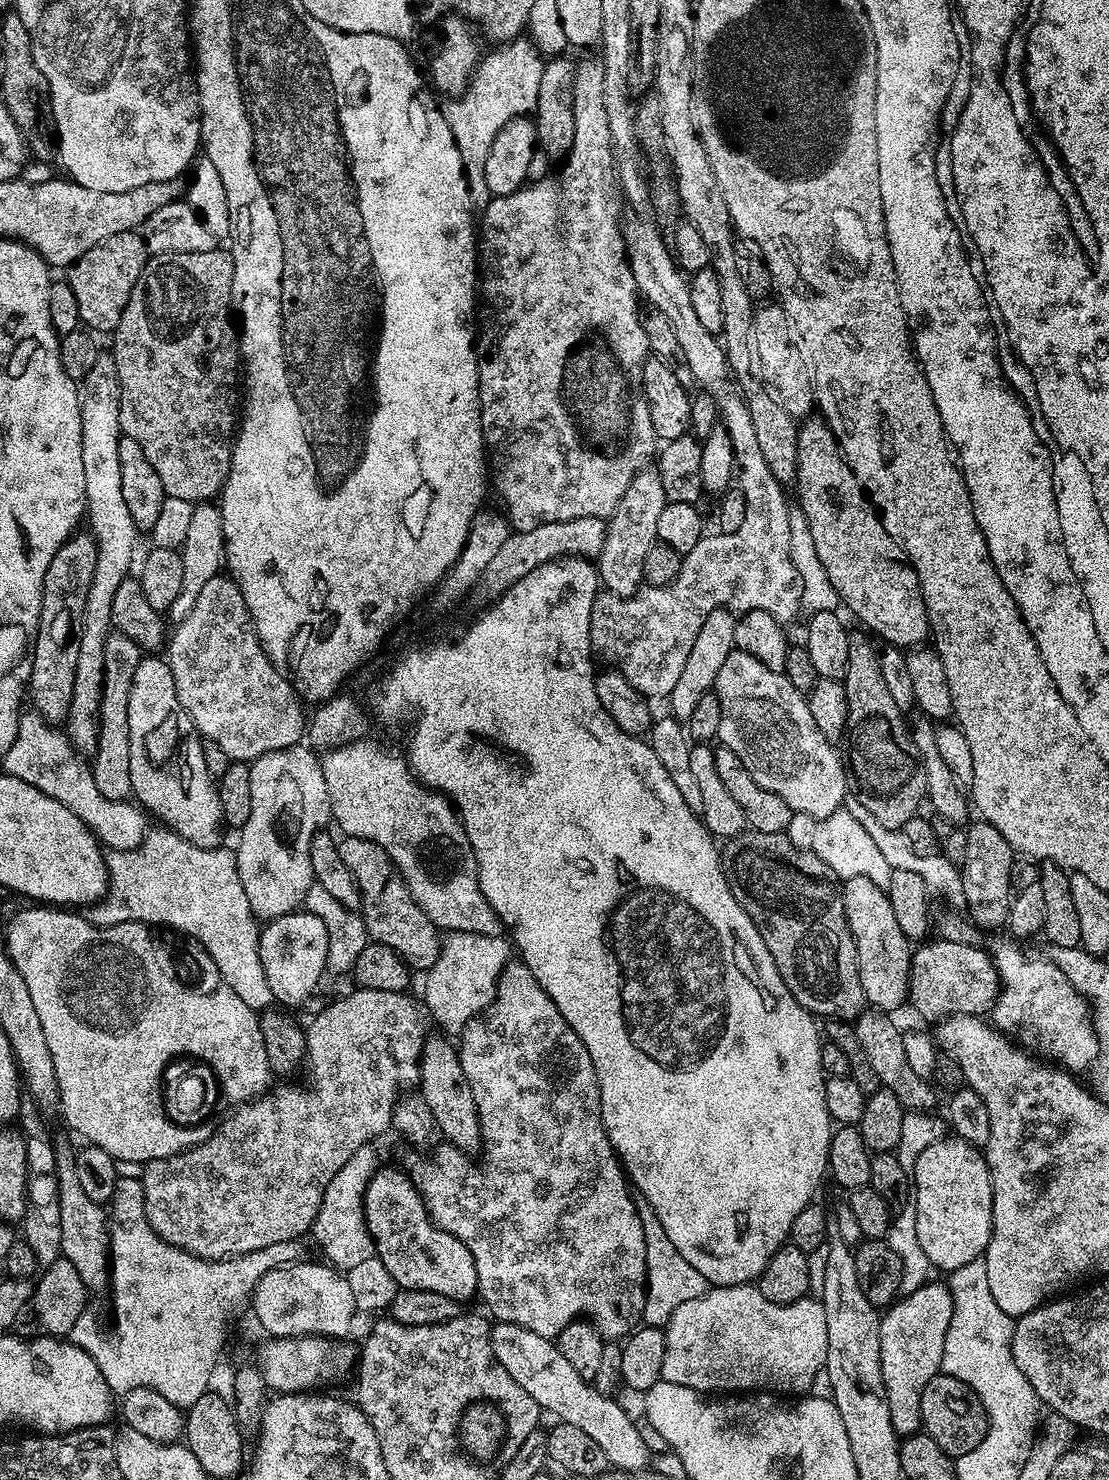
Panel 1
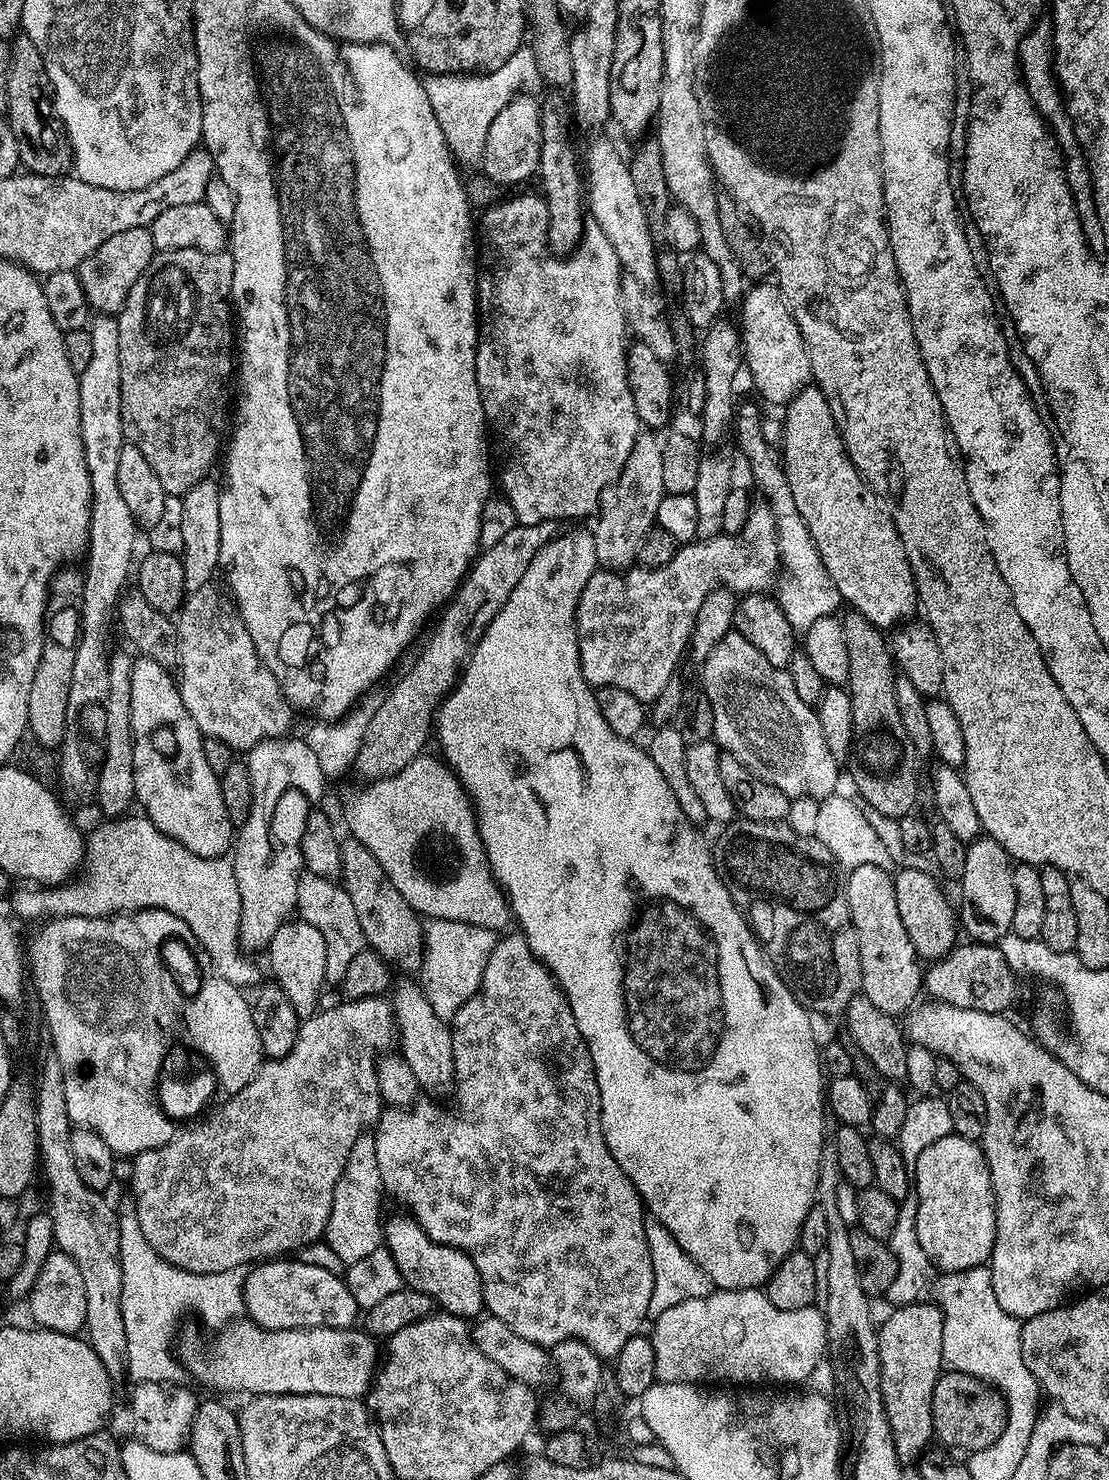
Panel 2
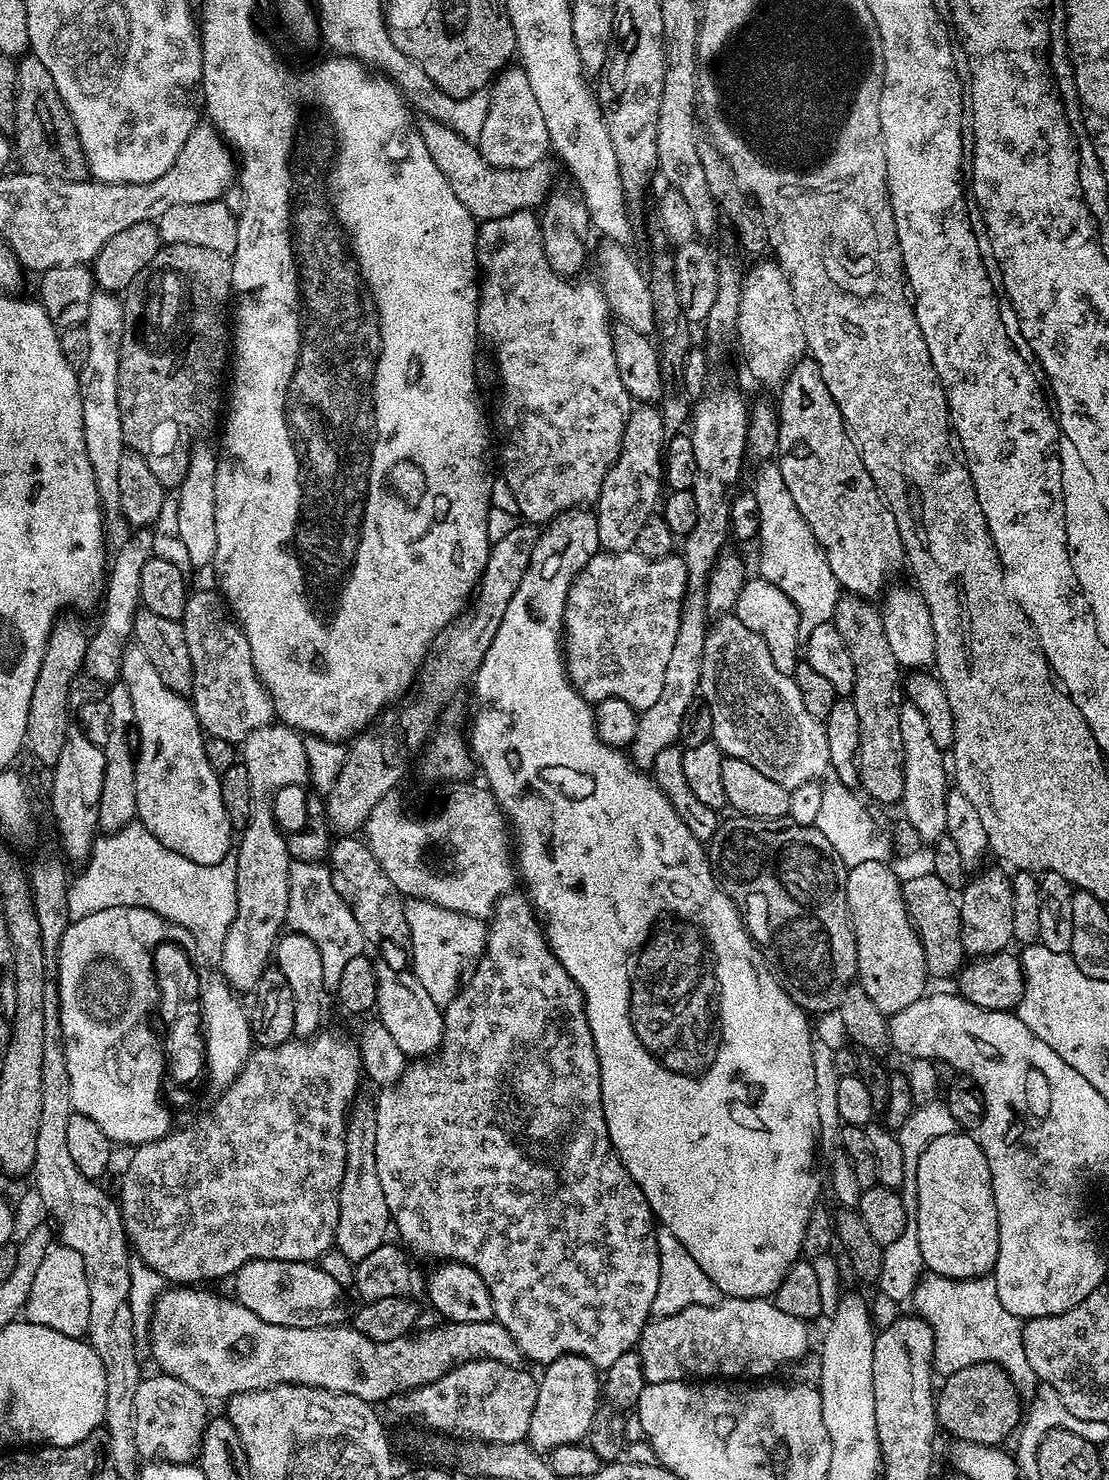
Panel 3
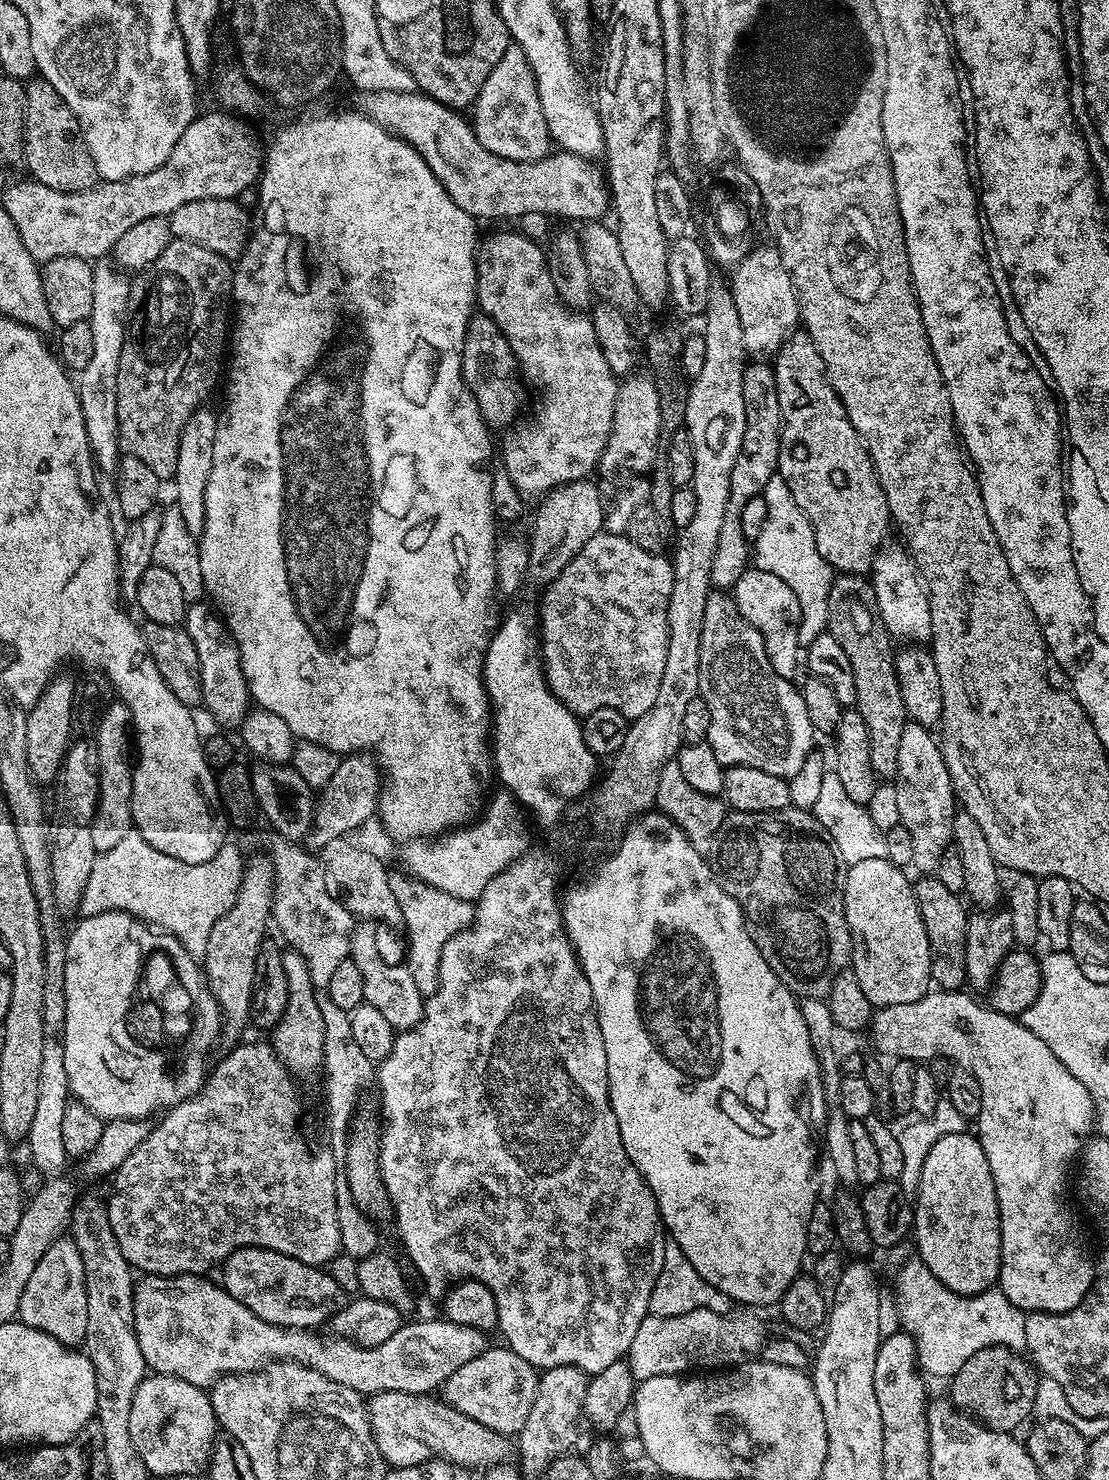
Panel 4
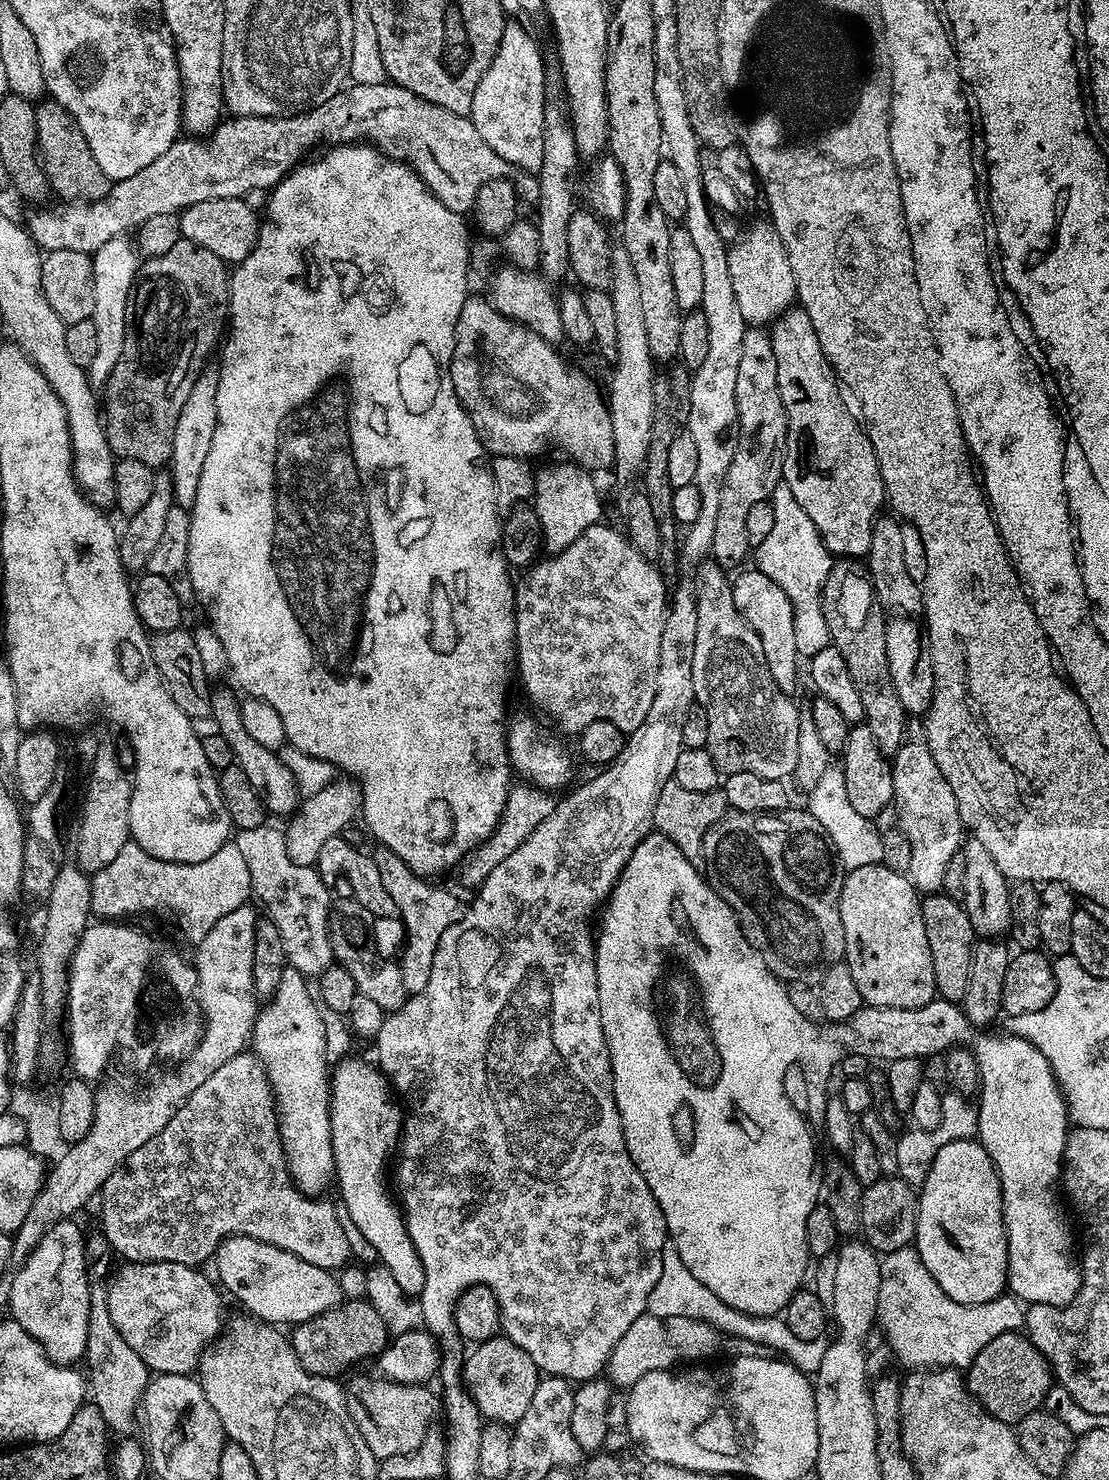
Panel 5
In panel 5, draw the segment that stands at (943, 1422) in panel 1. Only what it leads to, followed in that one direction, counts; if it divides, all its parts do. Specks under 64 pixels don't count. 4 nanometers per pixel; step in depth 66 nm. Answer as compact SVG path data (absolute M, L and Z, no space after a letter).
M1023 1331L1007 1332L1006 1334L998 1334L998 1338L990 1338L990 1342L986 1342L986 1346L982 1346L982 1350L978 1350L978 1354L972 1360L966 1369L966 1383L969 1392L976 1397L976 1400L986 1409L994 1418L998 1418L1004 1424L1017 1425L1022 1418L1026 1418L1026 1414L1037 1411L1043 1405L1044 1399L1048 1396L1048 1391L1054 1387L1054 1377L1052 1375L1052 1367L1048 1365L1048 1360L1036 1347L1034 1347Z

